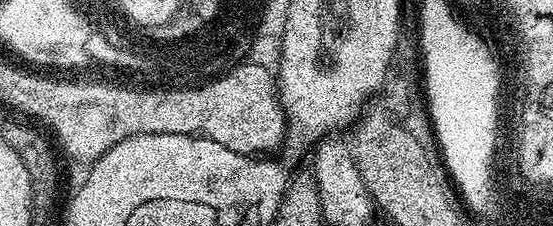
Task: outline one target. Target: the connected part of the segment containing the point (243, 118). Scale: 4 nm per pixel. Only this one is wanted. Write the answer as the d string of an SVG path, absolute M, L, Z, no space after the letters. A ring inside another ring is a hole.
M242 61L239 69L229 79L216 83L213 87L205 87L203 83L197 85L170 86L166 95L138 95L138 91L124 91L124 97L116 105L108 103L106 107L106 148L110 151L123 144L128 137L137 135L159 135L172 133L173 135L192 135L203 137L207 135L211 144L227 147L241 155L253 156L255 153L266 153L269 147L274 147L287 134L286 112L278 102L276 79L266 67L258 63Z

